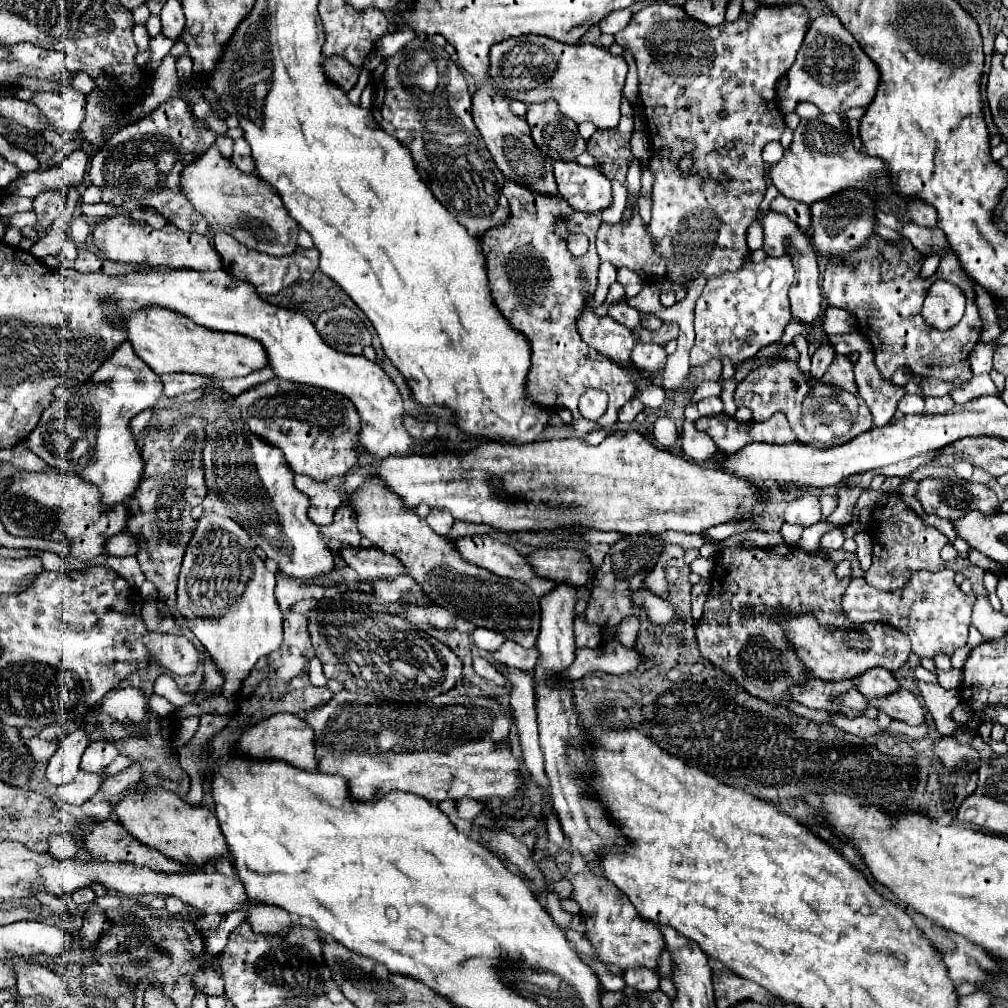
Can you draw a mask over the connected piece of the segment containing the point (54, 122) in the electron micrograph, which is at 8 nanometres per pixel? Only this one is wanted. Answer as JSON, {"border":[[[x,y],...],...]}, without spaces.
{"border":[[[66,87],[62,93],[46,93],[46,91],[34,91],[34,95],[28,99],[28,103],[34,103],[44,117],[44,121],[60,135],[76,135],[80,119],[84,119],[84,107],[86,107],[86,95]]]}

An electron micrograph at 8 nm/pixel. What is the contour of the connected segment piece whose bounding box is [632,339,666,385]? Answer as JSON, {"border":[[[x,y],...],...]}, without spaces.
{"border":[[[636,341],[632,349],[632,361],[634,365],[640,365],[640,369],[648,369],[648,373],[658,373],[654,385],[662,385],[662,371],[666,365],[666,351],[656,343],[644,343]]]}

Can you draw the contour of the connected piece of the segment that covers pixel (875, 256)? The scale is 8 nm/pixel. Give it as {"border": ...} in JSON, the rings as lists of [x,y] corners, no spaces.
{"border":[[[872,237],[868,249],[860,253],[860,261],[848,261],[848,265],[840,265],[840,269],[834,267],[826,269],[822,289],[828,305],[842,307],[854,313],[860,327],[874,329],[874,335],[868,335],[868,339],[874,347],[876,365],[884,379],[890,381],[892,373],[900,365],[906,365],[912,369],[914,375],[934,377],[942,381],[956,381],[956,387],[962,387],[966,381],[972,379],[968,357],[974,345],[978,343],[982,327],[982,319],[974,305],[972,279],[964,273],[954,253],[942,257],[942,267],[938,269],[942,273],[942,279],[956,283],[958,287],[964,287],[968,301],[962,321],[954,325],[950,331],[940,333],[928,329],[928,325],[924,325],[924,319],[920,315],[926,289],[932,287],[938,275],[930,279],[920,279],[920,269],[922,269],[920,253],[912,247],[910,241],[904,241],[900,245],[886,239],[882,241],[880,237]]]}

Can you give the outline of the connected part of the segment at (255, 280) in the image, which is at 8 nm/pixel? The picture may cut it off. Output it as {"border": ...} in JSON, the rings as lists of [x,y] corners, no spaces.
{"border":[[[216,233],[214,237],[214,247],[222,257],[222,263],[228,265],[228,271],[240,279],[246,281],[250,285],[256,287],[258,293],[264,295],[272,295],[282,291],[288,285],[300,283],[300,281],[308,281],[312,277],[312,273],[318,269],[318,253],[316,249],[302,249],[298,247],[292,255],[286,257],[272,257],[268,253],[258,253],[254,249],[246,249],[246,245],[240,245],[234,237],[226,235],[226,233]]]}

